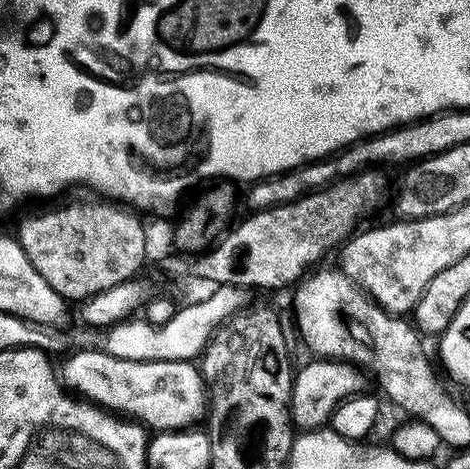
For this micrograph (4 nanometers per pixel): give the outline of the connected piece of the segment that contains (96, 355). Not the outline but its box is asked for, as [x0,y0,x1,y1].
[60,348,208,431]

